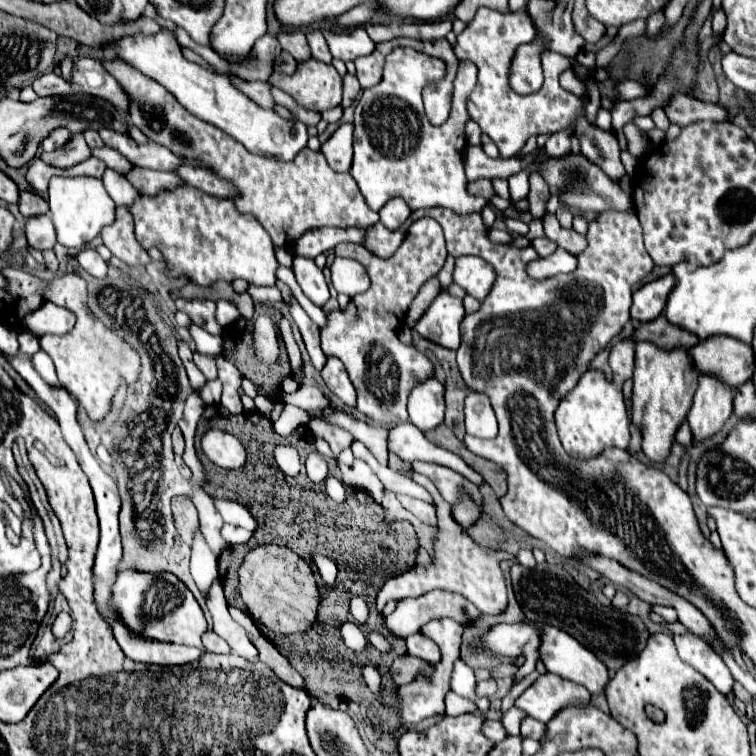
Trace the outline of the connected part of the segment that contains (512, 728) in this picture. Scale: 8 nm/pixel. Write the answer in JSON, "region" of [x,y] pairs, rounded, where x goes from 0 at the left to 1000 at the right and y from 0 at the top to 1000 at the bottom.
{"region":[[[676,935],[676,938],[665,946],[663,956],[665,956],[668,970],[671,970],[673,975],[687,970],[687,959],[689,959],[689,951],[692,951],[692,948],[694,948],[694,943],[692,943],[689,938],[684,938],[684,935]]]}

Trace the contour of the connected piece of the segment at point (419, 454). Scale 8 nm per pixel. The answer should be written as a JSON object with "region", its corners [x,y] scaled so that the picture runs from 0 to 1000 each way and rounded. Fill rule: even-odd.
{"region":[[[528,560],[528,562],[517,565],[515,575],[512,575],[512,591],[517,599],[530,604],[533,610],[541,610],[541,612],[546,612],[552,607],[570,610],[570,612],[581,612],[581,615],[589,615],[589,618],[610,626],[628,642],[634,642],[639,636],[636,628],[628,626],[610,604],[565,583],[562,575],[544,560]]]}

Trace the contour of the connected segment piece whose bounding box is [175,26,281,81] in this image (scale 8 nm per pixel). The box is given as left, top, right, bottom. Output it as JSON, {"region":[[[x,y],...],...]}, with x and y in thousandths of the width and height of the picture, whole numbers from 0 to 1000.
{"region":[[[233,34],[231,44],[239,61],[250,62],[258,70],[263,70],[287,97],[292,97],[292,99],[313,99],[321,107],[353,107],[356,99],[361,97],[361,81],[372,70],[369,54],[364,49],[358,49],[358,46],[348,46],[345,52],[340,52],[340,57],[335,60],[327,78],[300,83],[300,78],[292,78],[279,62],[258,57],[242,37]]]}

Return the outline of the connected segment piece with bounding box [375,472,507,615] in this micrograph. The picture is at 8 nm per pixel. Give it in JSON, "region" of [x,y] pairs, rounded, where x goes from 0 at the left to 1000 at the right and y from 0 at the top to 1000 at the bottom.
{"region":[[[549,624],[540,630],[571,653],[578,671],[578,700],[581,700],[581,708],[578,708],[578,716],[575,716],[578,739],[570,742],[562,750],[560,747],[546,750],[538,758],[533,758],[530,763],[512,766],[512,771],[504,776],[504,782],[496,790],[499,808],[504,808],[515,792],[554,790],[554,787],[560,787],[565,782],[573,782],[573,779],[591,779],[591,782],[602,782],[602,784],[615,787],[636,811],[647,811],[647,813],[663,811],[668,806],[668,800],[671,800],[668,766],[665,766],[665,758],[660,753],[663,731],[652,731],[652,729],[644,729],[644,726],[628,721],[615,708],[615,702],[610,697],[604,697],[604,692],[599,692],[599,684],[594,681],[597,668],[586,660],[569,634]]]}

